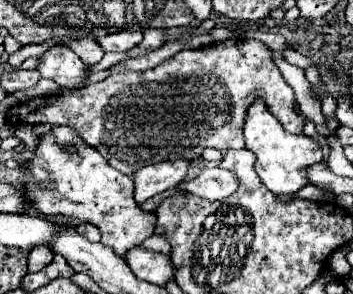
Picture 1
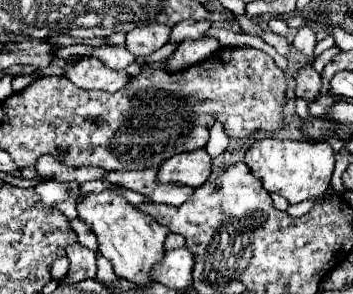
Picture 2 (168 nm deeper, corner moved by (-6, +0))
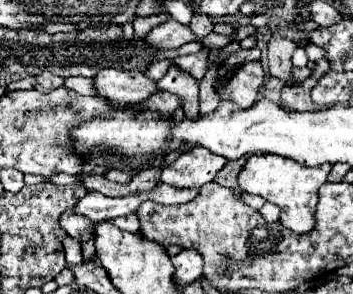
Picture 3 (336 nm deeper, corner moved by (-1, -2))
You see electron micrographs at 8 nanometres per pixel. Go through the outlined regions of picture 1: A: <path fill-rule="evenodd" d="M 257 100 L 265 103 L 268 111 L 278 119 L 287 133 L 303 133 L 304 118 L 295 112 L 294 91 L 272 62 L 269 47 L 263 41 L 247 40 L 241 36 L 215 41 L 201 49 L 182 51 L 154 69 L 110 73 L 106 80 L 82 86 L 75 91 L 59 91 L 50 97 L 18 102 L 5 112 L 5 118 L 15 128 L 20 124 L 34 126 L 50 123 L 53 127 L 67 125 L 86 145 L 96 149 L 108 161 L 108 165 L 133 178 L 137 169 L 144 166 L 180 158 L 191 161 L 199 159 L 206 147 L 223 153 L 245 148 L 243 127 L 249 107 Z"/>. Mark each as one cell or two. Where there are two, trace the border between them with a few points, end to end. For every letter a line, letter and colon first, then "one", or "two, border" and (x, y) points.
A: one

